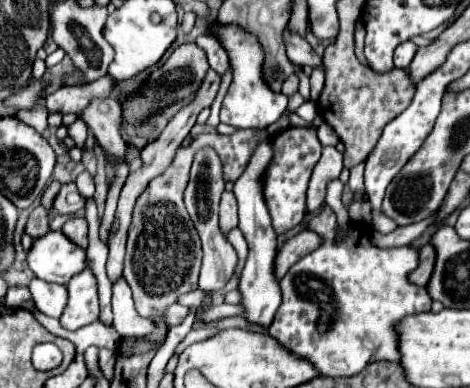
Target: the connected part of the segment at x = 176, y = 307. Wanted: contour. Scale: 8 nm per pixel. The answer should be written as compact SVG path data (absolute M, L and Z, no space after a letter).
M172 304L172 306L168 306L168 308L164 310L164 322L166 322L168 328L170 328L170 326L178 326L178 324L184 320L186 314L188 314L188 308L184 308L184 306L180 306L180 304Z

